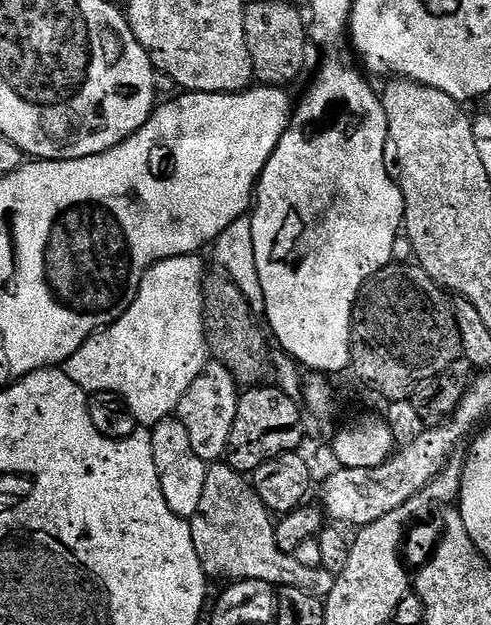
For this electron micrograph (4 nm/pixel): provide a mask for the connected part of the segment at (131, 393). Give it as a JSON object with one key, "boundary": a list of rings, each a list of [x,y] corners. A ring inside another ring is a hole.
{"boundary":[[[201,256],[169,257],[156,263],[144,275],[140,291],[121,319],[97,333],[77,349],[64,363],[64,372],[76,387],[88,395],[117,395],[130,409],[137,424],[142,427],[159,425],[165,417],[177,410],[184,391],[192,387],[196,378],[205,371],[208,364],[206,328],[202,314],[202,287],[208,270],[202,266]]]}

